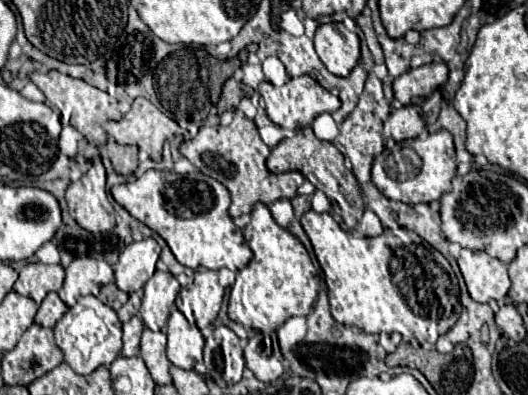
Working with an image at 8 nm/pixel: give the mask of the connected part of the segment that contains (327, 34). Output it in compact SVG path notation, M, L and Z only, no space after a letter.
M342 23L320 25L314 47L326 69L338 77L348 77L360 61L360 39Z

